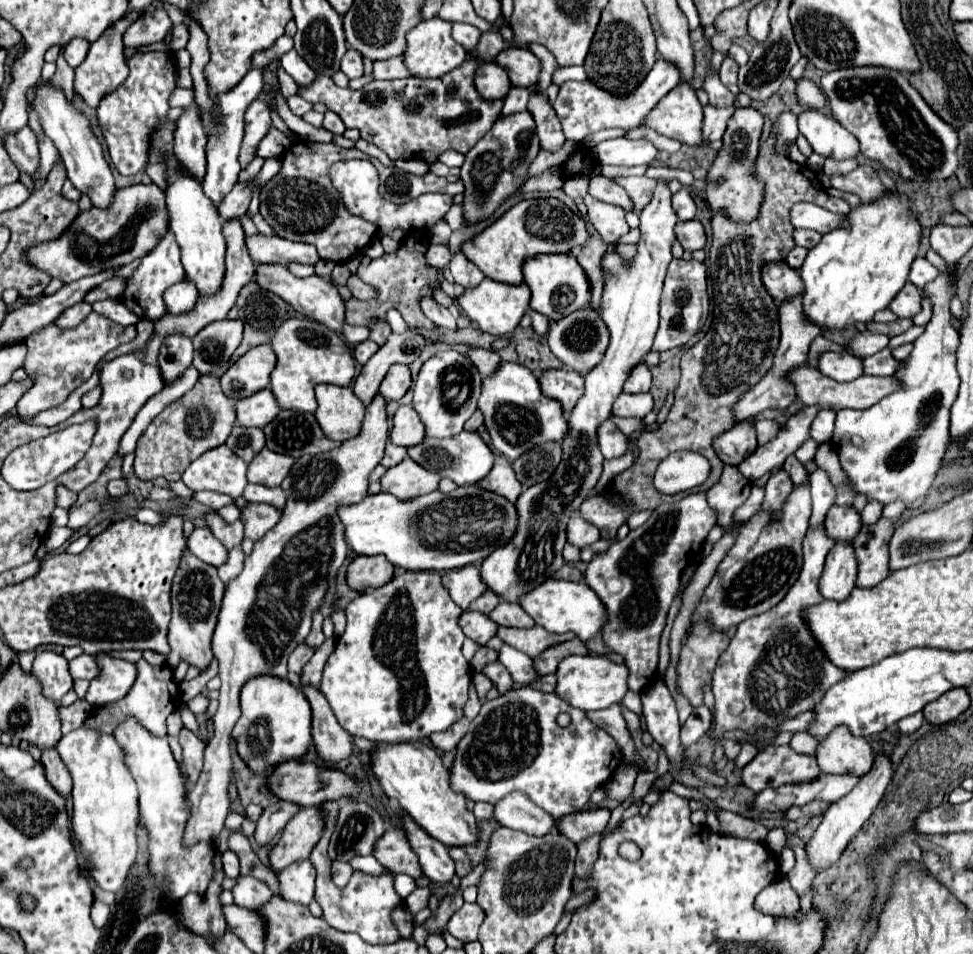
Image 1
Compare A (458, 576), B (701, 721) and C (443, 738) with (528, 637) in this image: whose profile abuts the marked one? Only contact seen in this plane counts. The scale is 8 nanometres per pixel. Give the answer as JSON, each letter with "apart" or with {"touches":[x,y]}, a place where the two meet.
{"A":"apart","B":"apart","C":"apart"}

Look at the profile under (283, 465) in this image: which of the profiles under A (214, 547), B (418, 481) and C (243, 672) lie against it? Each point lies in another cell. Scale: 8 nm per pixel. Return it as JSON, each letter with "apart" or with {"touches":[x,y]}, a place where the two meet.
{"A":"apart","B":"apart","C":{"touches":[287,472]}}

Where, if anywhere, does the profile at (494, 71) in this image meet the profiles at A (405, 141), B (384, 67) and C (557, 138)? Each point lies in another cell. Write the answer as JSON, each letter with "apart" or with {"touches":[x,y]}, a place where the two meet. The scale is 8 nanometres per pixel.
{"A":{"touches":[478,91]},"B":"apart","C":"apart"}

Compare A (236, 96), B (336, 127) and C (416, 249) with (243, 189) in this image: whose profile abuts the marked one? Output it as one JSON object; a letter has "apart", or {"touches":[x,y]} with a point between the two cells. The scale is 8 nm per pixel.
{"A":{"touches":[226,195]},"B":"apart","C":"apart"}

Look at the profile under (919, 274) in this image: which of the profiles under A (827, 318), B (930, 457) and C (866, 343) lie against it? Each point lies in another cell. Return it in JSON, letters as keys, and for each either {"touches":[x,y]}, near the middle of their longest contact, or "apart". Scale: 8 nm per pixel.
{"A":{"touches":[910,268]},"B":{"touches":[931,281]},"C":"apart"}

